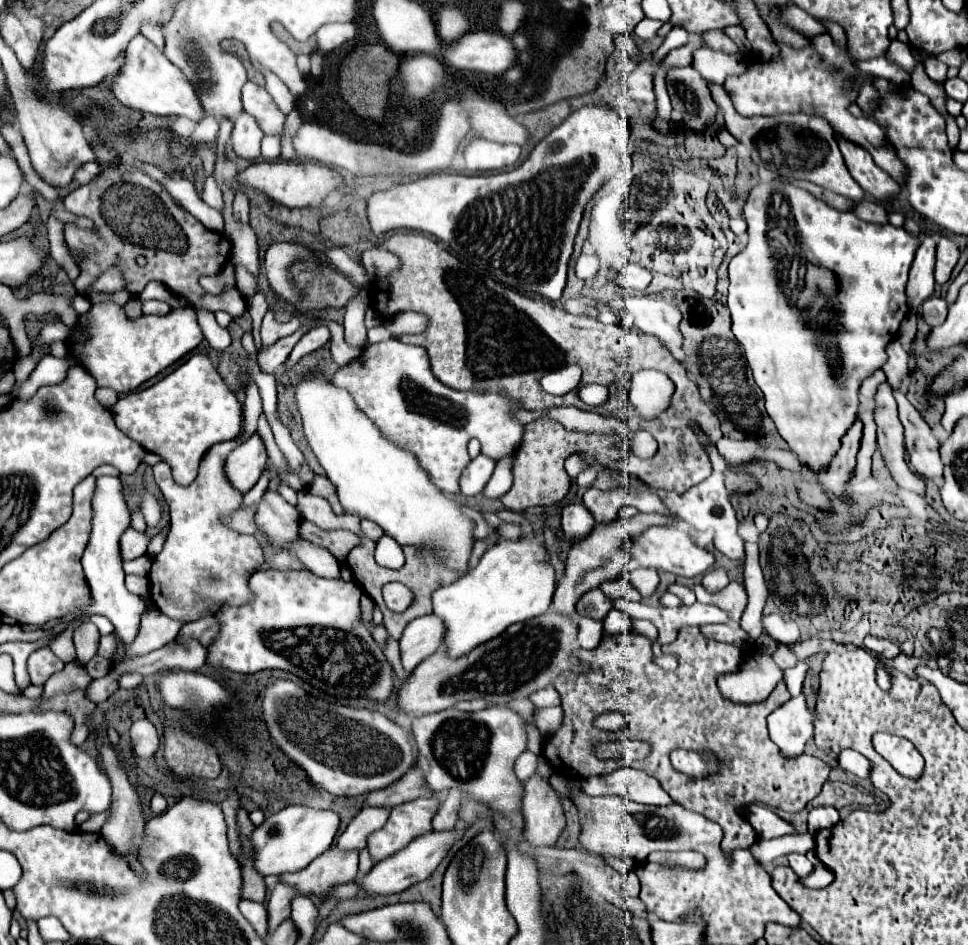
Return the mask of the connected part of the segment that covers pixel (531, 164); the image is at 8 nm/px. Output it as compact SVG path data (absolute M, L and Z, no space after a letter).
M582 106L572 112L560 126L542 138L530 156L512 172L488 176L456 176L448 172L428 174L408 184L376 192L368 200L368 222L376 236L394 228L412 228L434 234L446 242L456 254L482 268L494 280L518 290L534 292L552 302L562 298L566 286L568 262L574 252L574 238L582 222L582 214L590 198L600 186L620 170L620 138L630 136L630 124L610 106Z

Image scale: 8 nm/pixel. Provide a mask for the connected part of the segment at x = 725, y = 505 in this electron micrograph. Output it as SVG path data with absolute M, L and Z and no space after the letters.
M696 428L696 438L698 442L704 446L704 450L708 452L710 460L712 460L712 476L696 486L692 486L686 494L674 494L674 492L664 492L664 490L656 490L656 494L668 504L668 508L682 520L686 520L688 524L692 524L696 530L708 530L712 528L714 530L714 546L716 550L720 550L724 556L728 556L730 560L744 560L746 552L744 552L744 542L738 534L738 520L736 520L736 512L728 500L728 494L726 494L726 488L724 488L724 470L728 468L728 464L724 462L724 458L718 454L716 446L710 444L708 436Z

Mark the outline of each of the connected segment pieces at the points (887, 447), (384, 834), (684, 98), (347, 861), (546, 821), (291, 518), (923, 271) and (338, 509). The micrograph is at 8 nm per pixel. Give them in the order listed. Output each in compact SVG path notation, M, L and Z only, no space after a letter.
M882 382L878 386L878 392L874 396L876 408L874 408L874 422L878 426L878 450L896 480L898 486L924 494L922 480L912 474L904 462L904 428L898 420L898 408L896 398L892 394L892 386L888 382Z
M418 798L394 806L386 826L368 838L368 850L376 862L392 856L400 848L408 846L414 838L432 830L432 816L440 802L436 798Z
M692 66L670 68L666 72L666 88L672 106L680 110L682 122L688 128L702 132L714 122L718 106L712 100L708 82L700 78L700 74Z
M334 844L320 858L316 858L316 862L312 862L300 872L284 874L280 876L280 880L298 888L300 894L328 896L330 892L334 892L338 884L346 884L356 878L358 854L360 852L336 850Z
M540 774L530 776L524 784L522 814L526 820L524 838L532 846L552 846L566 826L556 790Z
M268 490L258 504L256 524L276 546L290 548L290 544L298 540L300 512L278 492Z
M924 232L906 286L910 310L918 310L918 306L924 300L928 300L934 292L934 254L936 254L936 242L928 232Z
M314 476L314 482L312 482L312 488L310 488L310 494L316 494L316 496L326 498L336 514L342 514L342 512L344 512L344 508L342 508L340 502L338 502L336 490L334 490L334 486L328 482L326 476Z

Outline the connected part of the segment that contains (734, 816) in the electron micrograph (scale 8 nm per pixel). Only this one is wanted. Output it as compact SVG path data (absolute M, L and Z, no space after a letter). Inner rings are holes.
M684 626L676 640L664 646L664 650L680 656L676 672L662 672L656 664L652 664L650 638L638 632L622 632L618 636L606 634L598 648L576 650L578 658L590 664L592 672L580 676L562 674L554 680L552 686L562 698L564 720L560 730L548 738L544 756L554 772L562 774L564 768L564 774L570 774L572 770L584 778L602 776L616 770L616 760L598 760L594 744L612 740L642 740L650 744L652 752L646 760L632 766L638 766L654 776L676 804L718 822L724 830L724 854L750 848L756 842L756 832L750 824L742 824L742 816L736 810L760 802L776 810L800 812L806 802L820 794L822 784L828 780L830 766L808 754L802 754L800 758L780 758L780 750L776 750L776 744L770 740L766 716L772 708L782 706L790 698L784 680L780 680L776 690L756 706L736 706L720 694L716 680L726 672L736 672L740 662L744 662L746 650L728 642L708 640L698 626ZM614 710L626 716L626 730L598 730L594 726L594 718ZM674 748L698 752L710 748L716 758L720 758L720 774L694 780L676 772L668 762Z

